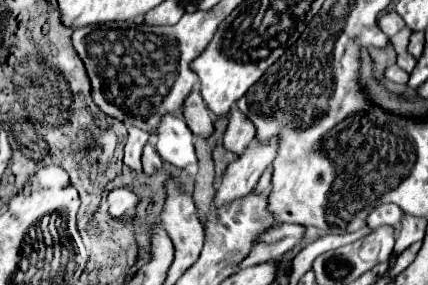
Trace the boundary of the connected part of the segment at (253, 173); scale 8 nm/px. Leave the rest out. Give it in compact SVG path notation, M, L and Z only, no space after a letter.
M278 135L266 141L254 139L254 143L238 157L238 161L228 165L222 177L222 185L214 197L214 203L222 205L236 197L244 197L244 193L250 193L256 187L256 181L262 175L262 171L268 165L272 165L276 153L278 153Z

